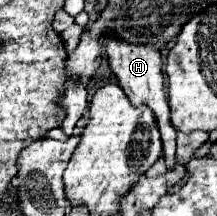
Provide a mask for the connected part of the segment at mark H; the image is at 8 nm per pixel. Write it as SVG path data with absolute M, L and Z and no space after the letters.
M106 36L104 40L106 46L106 54L110 60L110 68L116 74L122 90L126 92L126 96L130 98L132 106L148 106L154 112L158 130L160 130L160 138L164 144L164 158L166 158L166 166L174 168L174 154L176 154L176 130L170 124L170 108L168 108L168 98L164 92L164 76L162 76L162 58L160 52L154 50L152 46L136 46L136 44L128 44L122 42L114 36Z

